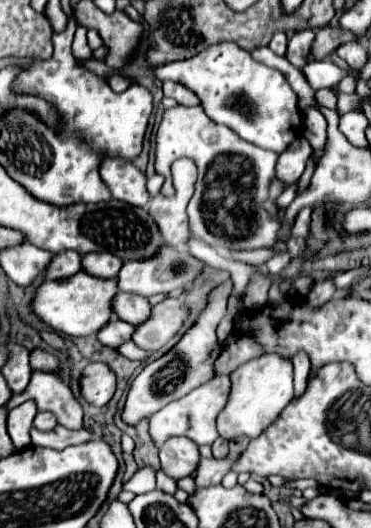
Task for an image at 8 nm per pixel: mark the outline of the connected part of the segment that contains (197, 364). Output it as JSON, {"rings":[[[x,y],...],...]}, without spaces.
{"rings":[[[225,279],[223,283],[219,283],[209,293],[209,301],[207,301],[205,309],[201,311],[201,315],[197,317],[197,321],[185,331],[185,335],[179,339],[179,343],[173,349],[169,349],[163,357],[159,357],[153,363],[149,363],[135,377],[135,381],[131,383],[127,401],[125,401],[125,409],[121,413],[121,419],[127,425],[135,427],[139,421],[151,417],[153,413],[157,413],[159,409],[163,409],[167,403],[185,397],[193,389],[197,389],[203,383],[207,383],[213,377],[217,377],[217,373],[215,373],[215,361],[221,355],[219,341],[217,341],[217,327],[223,321],[223,317],[227,315],[231,291],[233,291],[233,281],[231,279]]]}

